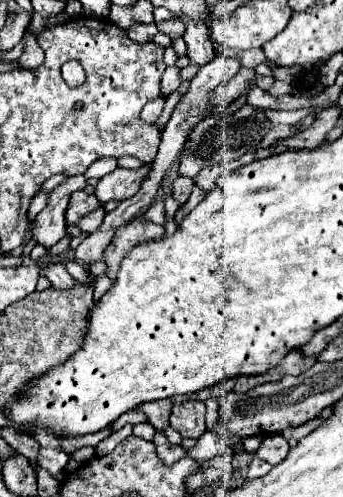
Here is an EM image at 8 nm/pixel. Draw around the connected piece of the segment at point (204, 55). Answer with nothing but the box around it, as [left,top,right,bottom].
[180,16,214,64]

